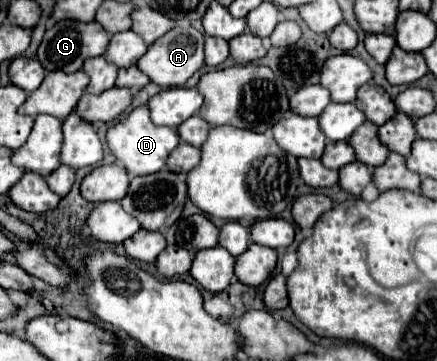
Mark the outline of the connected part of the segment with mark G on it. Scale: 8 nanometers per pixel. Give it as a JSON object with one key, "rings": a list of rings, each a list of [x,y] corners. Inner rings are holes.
{"rings":[[[72,19],[58,21],[52,29],[46,29],[40,49],[38,49],[38,61],[42,63],[42,67],[46,71],[60,69],[64,73],[74,73],[74,71],[82,69],[82,65],[88,57],[104,55],[108,43],[110,43],[110,33],[104,31],[104,27],[100,27],[100,23],[96,23],[96,21],[92,21],[92,23],[80,23],[80,21],[72,21]]]}

